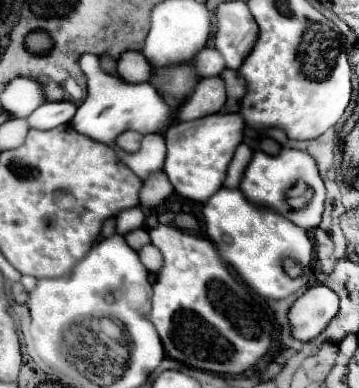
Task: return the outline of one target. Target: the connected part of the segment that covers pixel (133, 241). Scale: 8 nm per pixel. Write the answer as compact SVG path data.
M134 229L134 231L126 233L124 239L126 239L126 243L128 243L134 251L138 251L140 247L144 247L144 245L150 243L150 239L148 239L148 231L146 231L146 229Z

